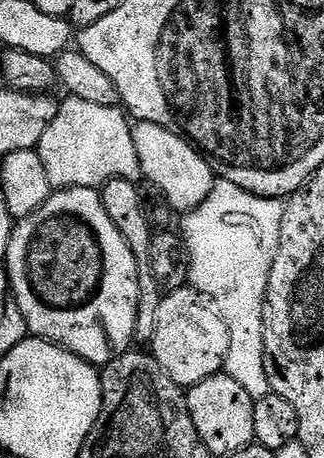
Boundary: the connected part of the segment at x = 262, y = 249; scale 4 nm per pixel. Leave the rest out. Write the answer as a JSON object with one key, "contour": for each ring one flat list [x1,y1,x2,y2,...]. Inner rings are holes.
{"contour":[[217,179,205,202,183,217,183,236,191,259,189,285,208,299,227,323,229,346,223,372,255,399,271,391,263,355,263,307,267,279,279,251,284,210,284,200,260,197]]}

